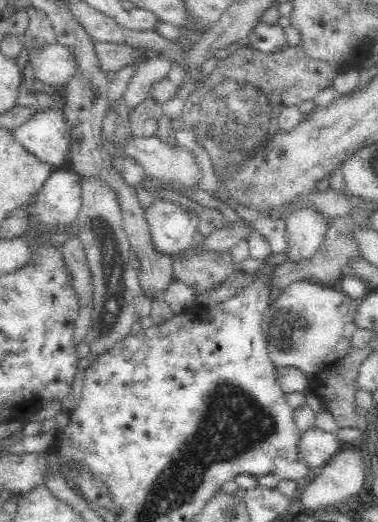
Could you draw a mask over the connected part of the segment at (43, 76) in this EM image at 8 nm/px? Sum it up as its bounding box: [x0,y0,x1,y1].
[29,43,78,86]

